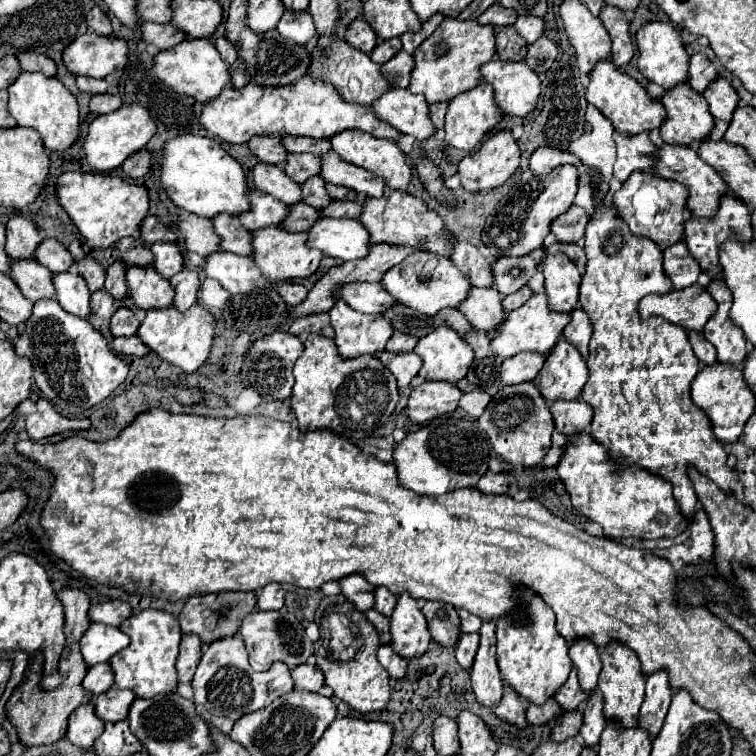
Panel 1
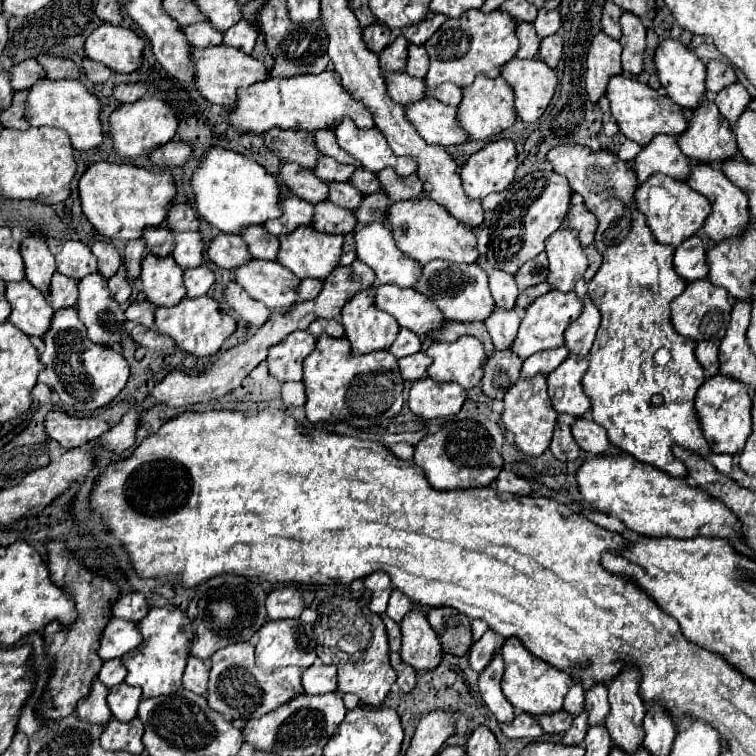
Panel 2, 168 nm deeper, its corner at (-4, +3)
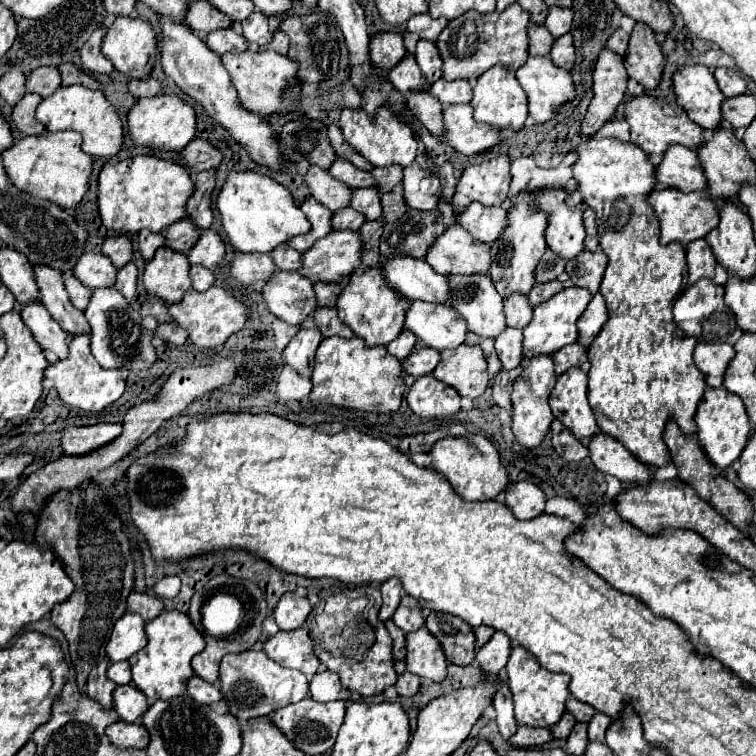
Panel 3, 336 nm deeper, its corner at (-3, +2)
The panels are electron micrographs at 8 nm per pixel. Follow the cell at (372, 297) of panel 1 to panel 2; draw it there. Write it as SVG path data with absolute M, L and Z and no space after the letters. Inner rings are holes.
M377 285L377 307L391 313L397 323L419 337L427 337L433 329L439 329L447 319L445 315L415 289L397 289L395 285Z

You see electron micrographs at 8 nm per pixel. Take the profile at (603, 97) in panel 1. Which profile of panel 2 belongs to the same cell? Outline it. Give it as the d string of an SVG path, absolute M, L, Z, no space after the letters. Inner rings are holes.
M625 75L611 77L607 87L607 99L611 101L611 115L617 119L621 133L641 147L645 147L649 139L659 133L677 137L687 129L687 115L683 113L683 109L677 107L669 97L661 97L655 89L647 87L645 83L639 83L637 79Z

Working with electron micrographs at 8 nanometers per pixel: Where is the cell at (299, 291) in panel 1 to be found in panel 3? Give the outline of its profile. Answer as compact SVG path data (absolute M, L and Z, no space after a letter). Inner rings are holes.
M314 282L314 294L318 306L334 306L338 296L340 296L340 286L338 284L328 284L328 282Z

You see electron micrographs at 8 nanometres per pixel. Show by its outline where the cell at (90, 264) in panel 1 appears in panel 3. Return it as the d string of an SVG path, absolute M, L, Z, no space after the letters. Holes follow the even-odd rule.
M108 236L102 244L102 254L108 256L112 260L112 264L116 268L122 268L124 264L128 264L132 260L132 242L128 236Z

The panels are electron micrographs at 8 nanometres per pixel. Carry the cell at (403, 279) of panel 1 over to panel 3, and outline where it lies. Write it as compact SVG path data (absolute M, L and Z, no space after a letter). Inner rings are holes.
M450 274L448 276L448 286L450 286L450 298L448 306L452 306L468 324L468 330L484 336L484 338L496 338L500 330L504 330L504 312L502 312L502 296L496 292L492 286L492 280L488 274Z

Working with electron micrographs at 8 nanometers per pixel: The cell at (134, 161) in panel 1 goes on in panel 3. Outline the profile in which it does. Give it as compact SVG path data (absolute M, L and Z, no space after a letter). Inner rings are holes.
M192 140L186 148L182 148L180 152L180 158L186 162L188 168L194 168L194 170L210 170L210 168L216 168L222 160L222 154L206 140Z

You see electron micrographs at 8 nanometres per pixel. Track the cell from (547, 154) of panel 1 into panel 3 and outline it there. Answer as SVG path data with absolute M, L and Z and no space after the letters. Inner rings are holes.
M590 138L588 142L576 146L572 154L576 154L572 170L574 180L578 182L578 192L584 196L584 204L596 212L598 242L602 252L608 256L608 266L600 284L600 294L604 296L608 306L608 320L588 348L588 400L592 412L596 414L596 424L604 434L622 442L642 464L662 468L672 462L670 452L662 440L666 424L672 420L686 436L694 434L694 412L706 388L704 374L700 374L700 370L696 370L696 364L692 362L696 338L686 338L684 332L676 328L672 314L676 298L687 287L685 249L680 244L660 246L658 242L658 218L654 210L644 202L644 196L648 196L648 192L656 184L652 182L654 166L648 162L648 156L638 146L634 146L632 142L618 142L610 138Z

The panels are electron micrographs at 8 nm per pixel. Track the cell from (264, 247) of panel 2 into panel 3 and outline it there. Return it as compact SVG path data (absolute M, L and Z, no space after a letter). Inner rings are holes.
M280 244L270 252L272 262L280 268L280 270L298 270L300 268L300 252L296 252L294 248L290 248L288 244Z

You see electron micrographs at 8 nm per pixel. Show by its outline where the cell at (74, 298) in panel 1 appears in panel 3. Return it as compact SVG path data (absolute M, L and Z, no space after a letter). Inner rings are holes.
M96 288L84 316L90 324L90 340L92 354L102 368L128 368L128 370L144 370L150 368L156 360L156 352L152 346L152 332L142 332L140 316L136 314L136 322L128 316L128 300L116 288Z

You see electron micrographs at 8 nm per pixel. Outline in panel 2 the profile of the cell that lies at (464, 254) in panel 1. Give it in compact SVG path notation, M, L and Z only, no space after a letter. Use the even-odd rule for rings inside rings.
M483 261L479 265L489 273L489 287L491 287L495 305L503 307L503 309L513 309L515 301L519 297L519 289L517 289L517 283L515 283L513 275L495 269L489 261Z

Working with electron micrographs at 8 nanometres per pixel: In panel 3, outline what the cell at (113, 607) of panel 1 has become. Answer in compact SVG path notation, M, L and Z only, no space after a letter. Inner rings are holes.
M132 592L128 596L128 600L126 600L126 610L140 614L148 622L148 620L156 618L164 610L164 602L160 598L156 598L156 596Z

